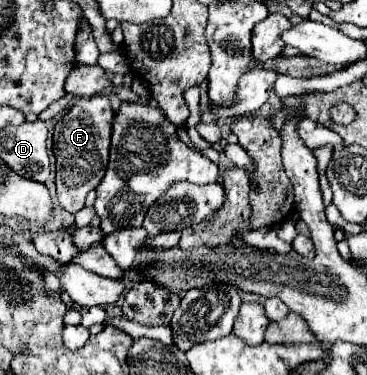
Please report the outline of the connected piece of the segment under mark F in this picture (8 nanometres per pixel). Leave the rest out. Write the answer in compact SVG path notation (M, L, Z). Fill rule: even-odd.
M106 96L80 98L68 114L56 124L54 130L54 156L56 156L56 190L60 206L76 214L84 208L84 200L90 190L94 190L108 166L108 148L110 148L110 132L114 112Z

